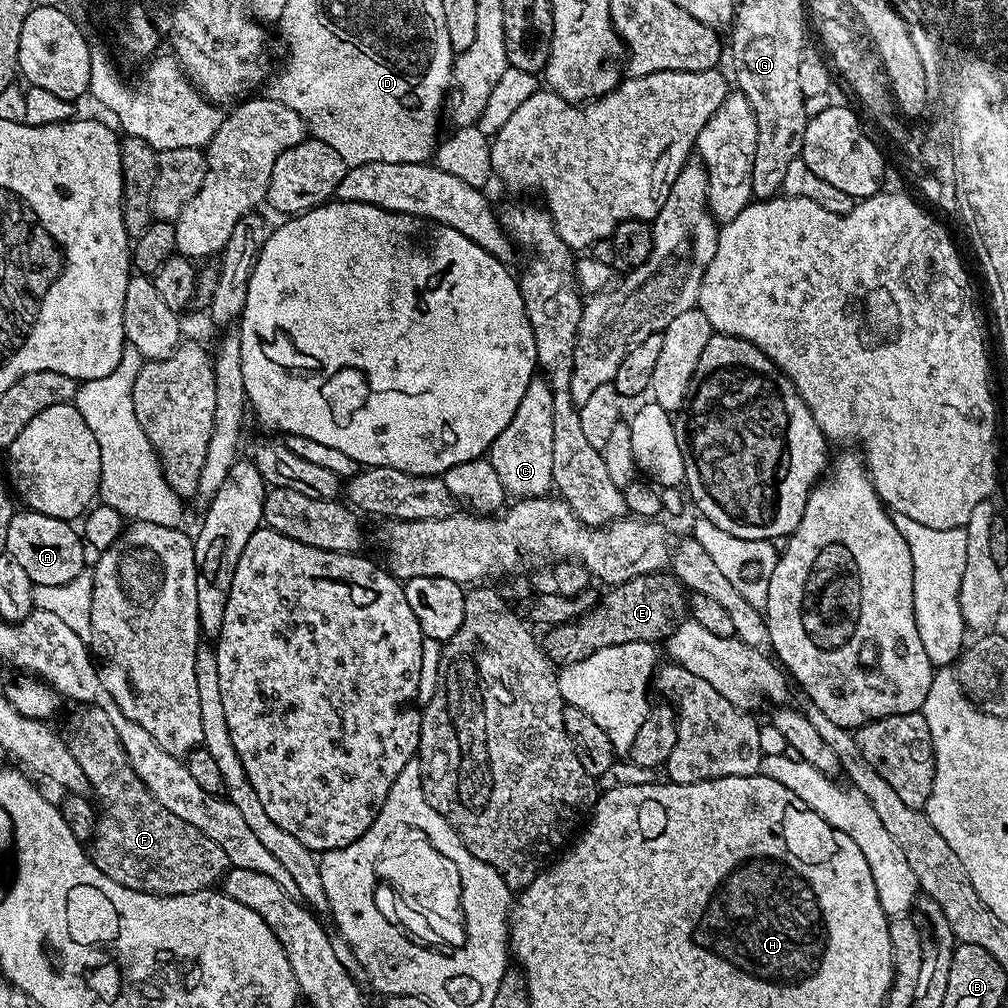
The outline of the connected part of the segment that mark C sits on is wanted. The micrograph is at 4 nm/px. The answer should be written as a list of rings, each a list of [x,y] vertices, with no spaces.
[[[533,377],[509,425],[498,434],[486,453],[505,493],[511,497],[532,499],[545,496],[553,489],[553,394],[554,391],[543,377]]]

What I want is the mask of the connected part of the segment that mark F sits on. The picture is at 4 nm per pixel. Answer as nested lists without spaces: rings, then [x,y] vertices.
[[[96,704],[77,707],[77,712],[62,728],[62,735],[70,754],[78,758],[78,766],[82,766],[82,774],[86,774],[88,787],[95,803],[98,805],[96,836],[90,845],[93,862],[118,886],[137,888],[140,892],[149,892],[155,896],[194,896],[203,893],[211,884],[219,885],[223,881],[230,865],[226,858],[226,850],[218,846],[198,826],[178,818],[178,814],[170,814],[146,790],[146,786],[128,767],[127,760],[122,758],[118,730],[114,730],[114,722],[110,722],[110,714]]]

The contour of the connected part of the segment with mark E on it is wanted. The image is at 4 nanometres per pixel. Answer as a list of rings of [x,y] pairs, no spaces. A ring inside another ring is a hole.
[[[667,571],[654,572],[650,576],[635,576],[634,579],[626,581],[625,584],[618,584],[607,589],[608,592],[605,596],[601,595],[596,601],[589,612],[582,614],[576,620],[572,620],[569,624],[558,624],[547,629],[548,632],[542,636],[542,647],[544,650],[544,655],[552,661],[553,665],[556,666],[567,666],[573,664],[574,662],[582,662],[582,658],[590,658],[590,654],[594,654],[598,650],[606,650],[606,646],[622,646],[626,642],[634,642],[635,640],[647,640],[649,642],[657,642],[656,640],[663,641],[670,633],[672,629],[676,627],[678,621],[685,615],[686,612],[686,589],[675,576],[669,574]]]

